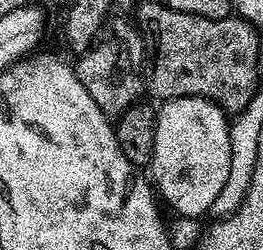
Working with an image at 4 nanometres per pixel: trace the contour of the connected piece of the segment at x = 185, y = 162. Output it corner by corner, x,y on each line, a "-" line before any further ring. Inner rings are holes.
204,97
162,102
155,114
153,155
149,165
149,177
158,196
164,202
167,200
179,217
199,219
202,213
210,214
217,195
221,195
221,187
225,187
225,179
229,179
231,127
228,114

